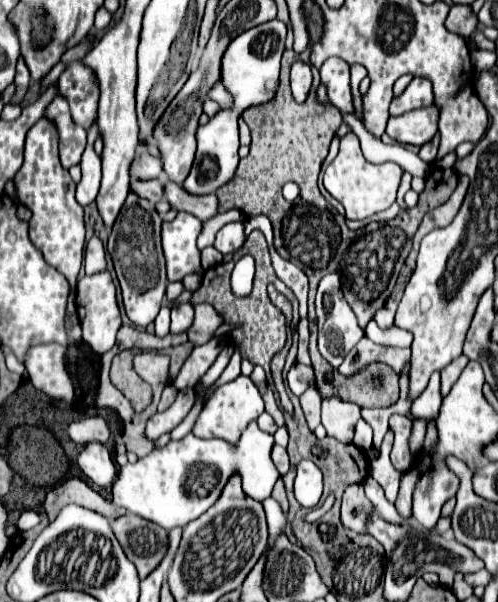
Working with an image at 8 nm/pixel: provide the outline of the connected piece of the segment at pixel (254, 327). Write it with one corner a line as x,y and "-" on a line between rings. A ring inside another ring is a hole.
253,230
247,236
243,248
237,254
239,256
251,254
255,258
255,280
253,280
253,290
251,290
249,296
239,298
231,292
229,278
231,278
231,270
233,270
233,264
235,264
235,260
231,260
231,262
221,262
217,266
211,266
209,270
205,270
201,288
195,290
191,298
205,298
205,302
209,302
219,312
219,316
223,316
225,324
237,326
235,330
229,332
229,342
233,344
233,348
237,348
241,352
241,358
247,358
254,365
262,366
266,372
267,381
273,382
270,369
271,360
269,360
267,366
259,364
259,352
277,352
277,328
285,328
285,316
271,304
271,300
267,296
267,284
271,280
275,280
275,272
271,272
269,250
267,250
265,236
262,232
-
277,316
279,316
279,320
277,320
-
277,322
283,322
283,326
277,326
-
255,336
259,336
259,340
255,340

